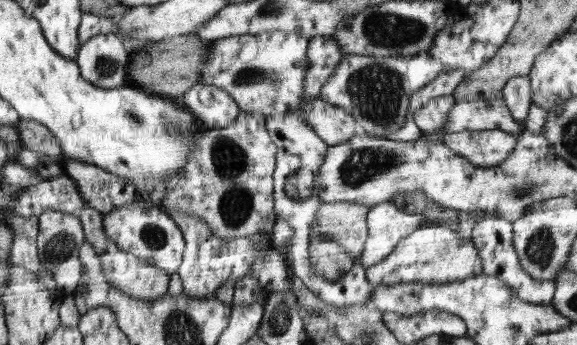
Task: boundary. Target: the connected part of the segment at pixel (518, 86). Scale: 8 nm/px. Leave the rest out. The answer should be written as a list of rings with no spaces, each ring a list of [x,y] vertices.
[[[516,76],[506,82],[502,90],[508,109],[514,119],[523,126],[532,103],[531,81],[528,76]]]

